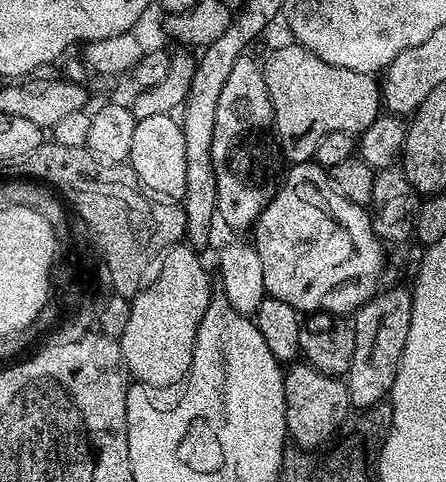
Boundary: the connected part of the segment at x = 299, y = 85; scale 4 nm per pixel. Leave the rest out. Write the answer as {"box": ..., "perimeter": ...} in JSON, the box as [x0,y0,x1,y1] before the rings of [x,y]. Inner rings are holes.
{"box":[261,42,381,164],"perimeter":[[[294,42],[269,53],[261,65],[275,114],[274,135],[291,164],[308,163],[330,132],[362,134],[381,115],[381,84],[372,73],[333,66]]]}

